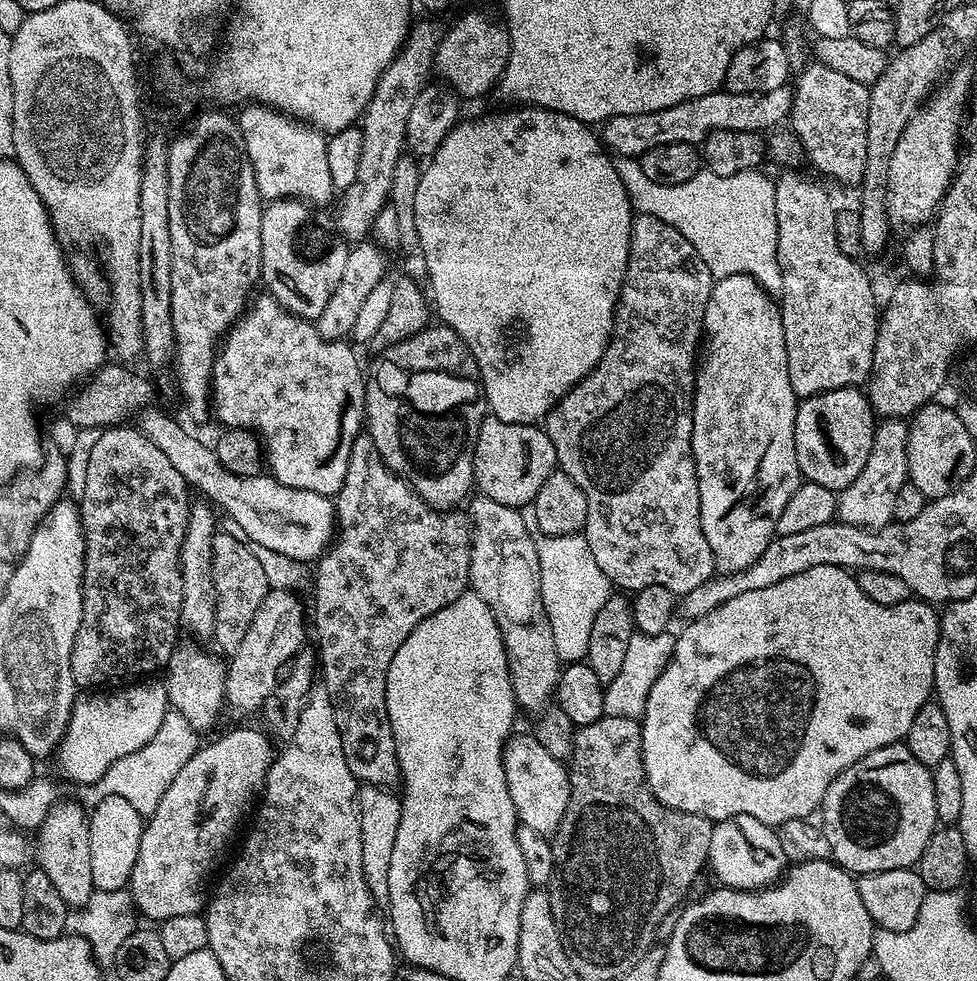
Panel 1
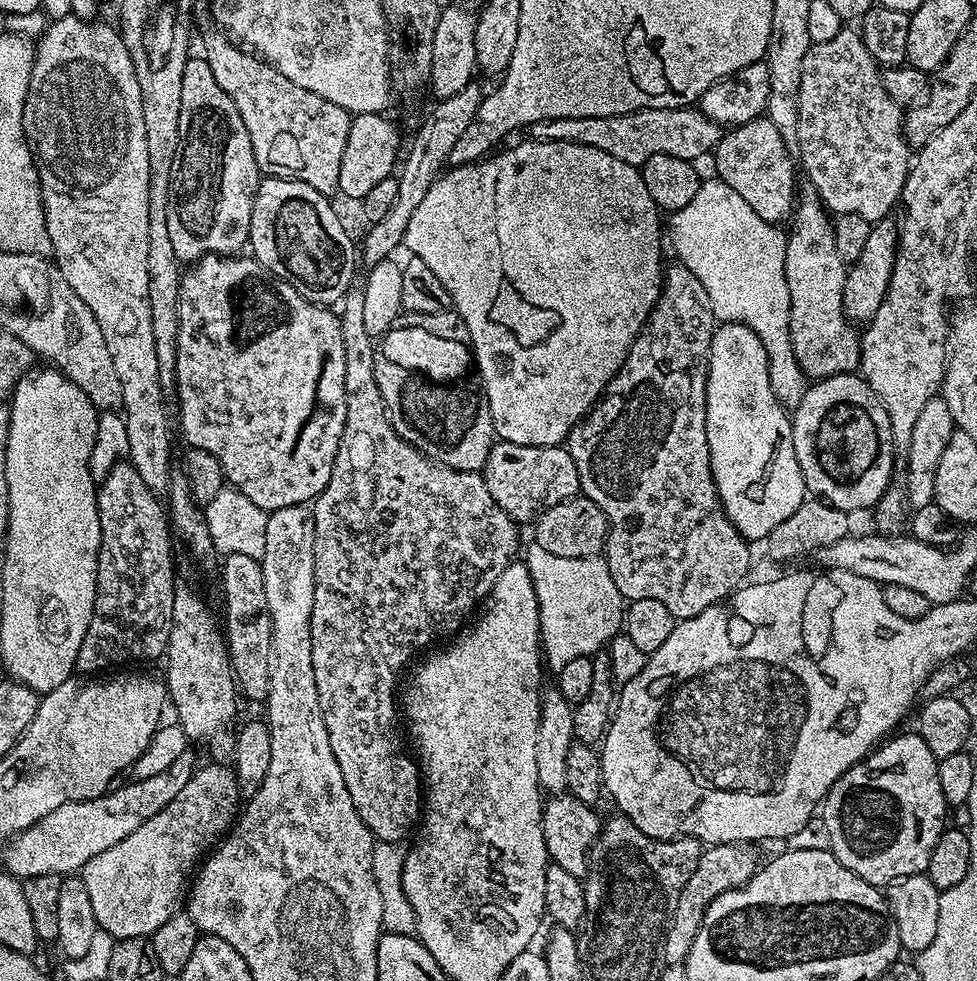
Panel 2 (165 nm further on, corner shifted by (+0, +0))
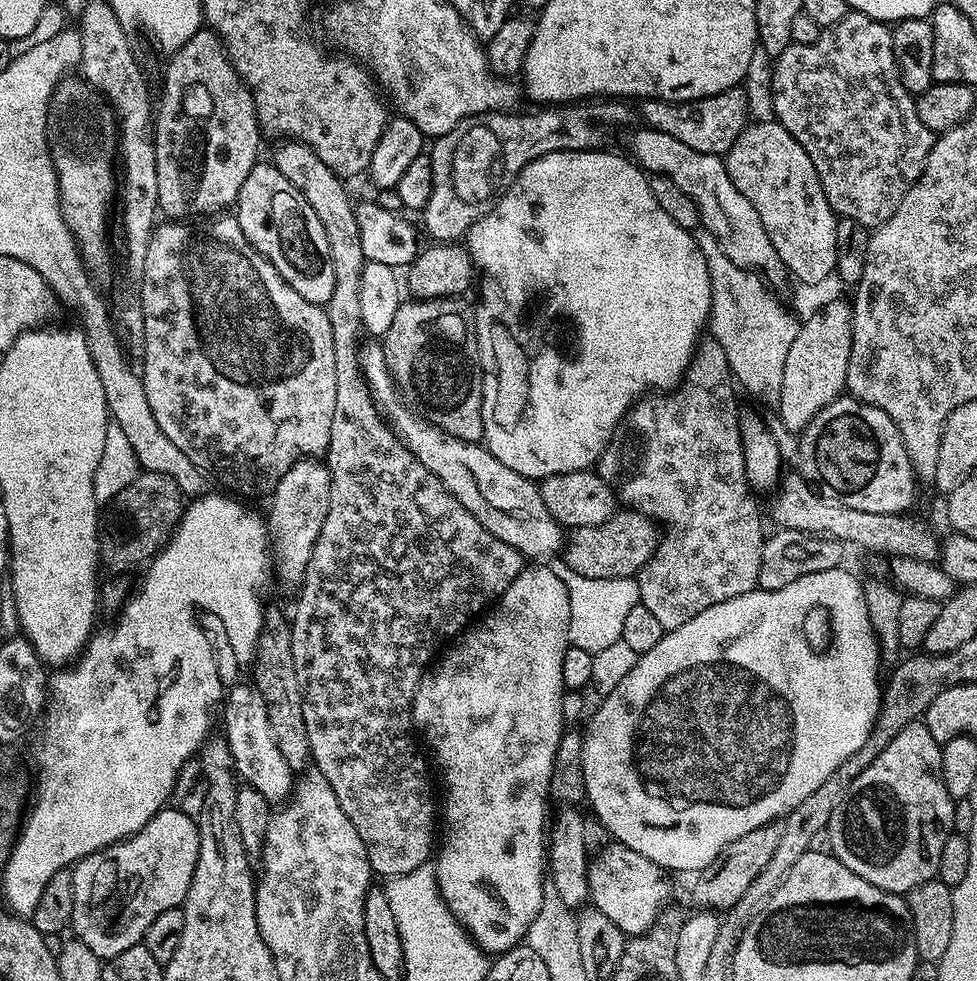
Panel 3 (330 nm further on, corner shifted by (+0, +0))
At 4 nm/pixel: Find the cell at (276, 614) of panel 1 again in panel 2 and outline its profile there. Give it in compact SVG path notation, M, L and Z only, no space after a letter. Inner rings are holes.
M185 750L170 762L166 770L162 770L162 774L154 774L154 778L133 779L132 784L113 787L93 800L66 802L66 806L58 806L58 810L50 810L46 818L34 822L34 826L16 833L8 841L3 849L3 867L21 878L38 874L54 874L63 878L79 873L94 854L110 850L110 846L134 834L142 822L150 822L158 810L166 810L166 806L170 806L182 791L182 786L190 782L193 771L191 751Z

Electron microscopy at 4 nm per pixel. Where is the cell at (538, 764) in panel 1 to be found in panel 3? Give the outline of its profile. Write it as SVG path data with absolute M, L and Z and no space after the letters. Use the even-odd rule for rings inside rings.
M608 842L597 856L595 853L588 861L588 895L591 903L628 938L649 932L660 913L669 907L668 895L672 888L667 878L665 869L650 862L650 858L642 858L638 850L630 850L625 844Z

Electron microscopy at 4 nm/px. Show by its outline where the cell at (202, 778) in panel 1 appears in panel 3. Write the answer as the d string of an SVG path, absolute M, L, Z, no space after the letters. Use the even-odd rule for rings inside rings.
M165 806L138 832L101 852L82 858L71 869L74 914L70 932L100 961L143 941L150 922L166 910L181 907L198 862L200 825L173 806Z

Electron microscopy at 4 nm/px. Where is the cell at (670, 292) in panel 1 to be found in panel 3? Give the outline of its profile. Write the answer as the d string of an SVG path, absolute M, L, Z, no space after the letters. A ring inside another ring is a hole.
M711 338L701 339L696 345L696 352L692 355L692 360L684 372L684 378L676 385L675 389L667 394L648 394L636 401L628 409L626 415L620 419L620 424L614 430L606 450L600 455L598 461L598 471L603 480L612 487L616 494L616 499L621 505L631 506L635 511L650 517L662 526L660 543L656 546L656 553L646 562L644 569L638 573L638 583L640 585L640 603L658 618L658 622L665 630L671 630L682 626L682 622L690 622L694 614L702 614L710 606L718 602L726 602L730 598L738 598L747 592L755 592L758 587L758 570L762 566L762 554L764 553L764 541L766 531L764 524L760 521L760 508L756 505L757 497L754 495L751 486L746 478L746 458L744 457L744 435L740 432L740 422L742 411L736 405L736 392L738 384L730 370L730 362L726 362L726 353L722 346Z

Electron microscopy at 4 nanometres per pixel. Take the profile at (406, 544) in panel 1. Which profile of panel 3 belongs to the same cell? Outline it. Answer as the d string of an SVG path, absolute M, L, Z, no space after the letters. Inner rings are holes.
M291 138L280 142L280 145L273 150L270 162L280 171L282 178L286 178L286 182L290 182L290 186L294 186L294 190L298 190L298 194L302 194L306 202L310 202L310 210L318 214L318 222L322 222L322 230L326 230L326 242L330 242L330 258L334 262L334 294L330 294L330 302L326 306L330 318L330 334L334 334L334 378L336 379L334 418L330 418L330 442L326 453L326 463L330 474L330 510L326 510L326 522L322 522L318 542L314 542L314 554L310 554L310 566L306 566L304 581L298 585L298 591L295 593L297 594L296 617L293 615L290 620L294 674L298 674L298 682L304 695L302 718L306 722L306 738L310 742L312 751L311 763L322 774L322 778L330 782L330 790L334 790L334 798L338 798L338 806L342 806L346 818L350 818L354 830L358 830L358 838L362 838L362 846L366 846L366 858L370 858L373 873L377 877L391 878L421 871L427 865L424 863L427 860L429 863L433 855L432 835L435 832L437 835L438 832L438 796L437 793L436 796L432 793L434 776L433 773L432 776L428 773L428 764L420 757L420 752L416 749L418 736L412 722L414 694L418 690L424 673L429 671L437 653L453 637L469 627L473 618L479 617L485 609L495 605L502 594L506 594L510 582L514 582L514 578L518 578L520 571L526 567L526 561L521 552L514 550L514 546L506 546L502 538L494 538L494 534L490 534L490 530L486 530L486 526L482 526L482 522L478 522L478 518L474 518L474 514L470 514L470 510L466 510L466 506L462 506L462 502L458 502L458 498L454 498L454 494L450 494L450 490L446 490L446 486L422 462L418 462L414 454L410 454L408 447L388 427L387 420L381 416L376 404L372 401L368 383L360 373L358 339L356 340L356 335L361 335L362 332L363 308L358 294L366 261L354 202L348 198L348 192L344 189L345 181L336 176L334 170L330 170L330 166L326 166L326 162L318 158L318 154L314 154L310 146Z

